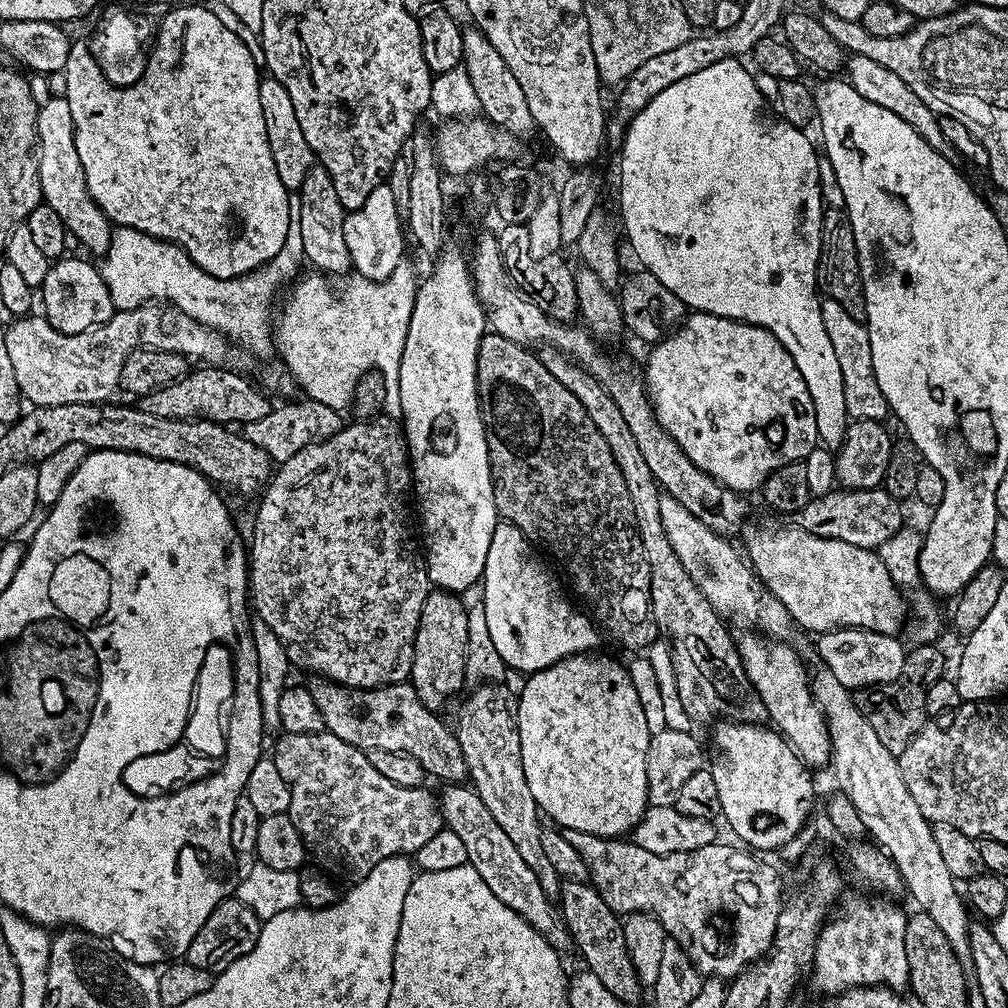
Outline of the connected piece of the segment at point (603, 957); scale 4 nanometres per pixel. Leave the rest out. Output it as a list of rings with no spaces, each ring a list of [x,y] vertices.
[[[564,880],[560,885],[558,907],[572,936],[575,951],[580,951],[584,959],[583,967],[593,972],[598,982],[614,994],[614,998],[636,1006],[642,985],[638,974],[634,974],[634,962],[630,962],[630,954],[626,950],[624,925],[618,913],[606,906],[602,894],[598,894],[596,887],[588,880]]]

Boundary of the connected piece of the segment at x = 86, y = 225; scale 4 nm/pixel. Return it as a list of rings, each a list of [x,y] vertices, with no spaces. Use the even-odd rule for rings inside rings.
[[[57,94],[53,100],[39,105],[36,114],[36,160],[40,164],[40,194],[43,203],[58,210],[58,218],[68,227],[69,233],[92,252],[108,251],[114,225],[108,215],[96,205],[86,186],[86,174],[82,174],[82,161],[78,158],[78,146],[74,146],[74,122],[70,114],[70,102]]]

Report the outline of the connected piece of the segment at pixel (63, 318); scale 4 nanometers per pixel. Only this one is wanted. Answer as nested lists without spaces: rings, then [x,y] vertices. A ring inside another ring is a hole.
[[[61,258],[51,265],[42,285],[44,292],[43,315],[59,332],[78,334],[98,324],[104,324],[117,311],[110,298],[110,290],[100,277],[99,267],[88,260]]]

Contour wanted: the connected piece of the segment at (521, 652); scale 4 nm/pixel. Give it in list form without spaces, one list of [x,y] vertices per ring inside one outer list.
[[[507,522],[497,523],[490,538],[490,554],[486,554],[486,566],[482,577],[482,589],[484,588],[482,603],[486,610],[486,626],[490,629],[490,638],[494,642],[494,647],[498,649],[504,665],[511,671],[513,668],[516,672],[524,672],[523,674],[541,672],[567,656],[591,653],[599,649],[596,647],[600,644],[601,633],[591,615],[585,614],[579,607],[576,609],[564,597],[559,582],[552,577],[551,570],[540,561],[539,555],[541,556],[541,553],[537,551],[532,541],[525,538],[522,530],[518,530],[518,526]]]

